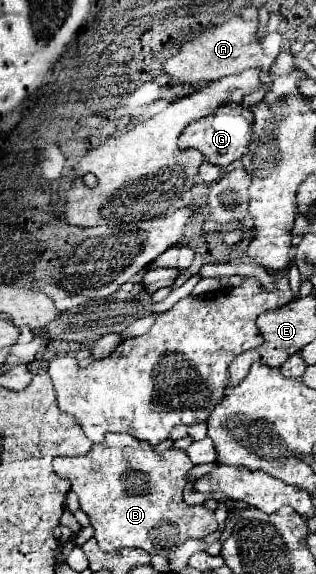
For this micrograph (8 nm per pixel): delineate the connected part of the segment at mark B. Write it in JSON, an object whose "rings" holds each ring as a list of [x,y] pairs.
{"rings":[[[107,433],[101,443],[95,443],[89,453],[79,457],[55,457],[53,469],[59,477],[71,481],[71,491],[77,493],[81,509],[89,515],[95,529],[95,539],[103,551],[115,551],[123,547],[139,547],[151,555],[169,557],[187,539],[201,539],[217,531],[217,521],[211,509],[203,505],[187,505],[183,501],[183,489],[187,475],[193,469],[191,459],[181,449],[167,449],[157,453],[147,441],[133,439],[123,433]]]}

